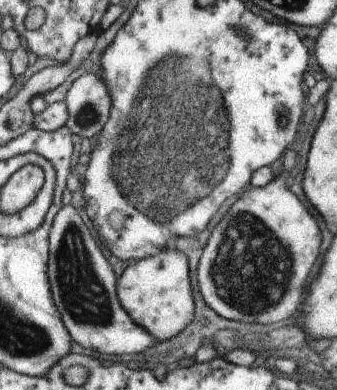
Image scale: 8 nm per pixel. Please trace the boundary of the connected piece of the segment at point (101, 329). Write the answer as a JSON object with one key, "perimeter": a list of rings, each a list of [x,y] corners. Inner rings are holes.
{"perimeter":[[[66,205],[58,211],[50,233],[48,271],[54,292],[54,302],[74,341],[79,345],[107,355],[141,353],[147,347],[161,343],[148,330],[139,326],[125,311],[118,299],[118,280],[113,265],[103,255],[103,249],[91,229],[81,219],[75,207]]]}

